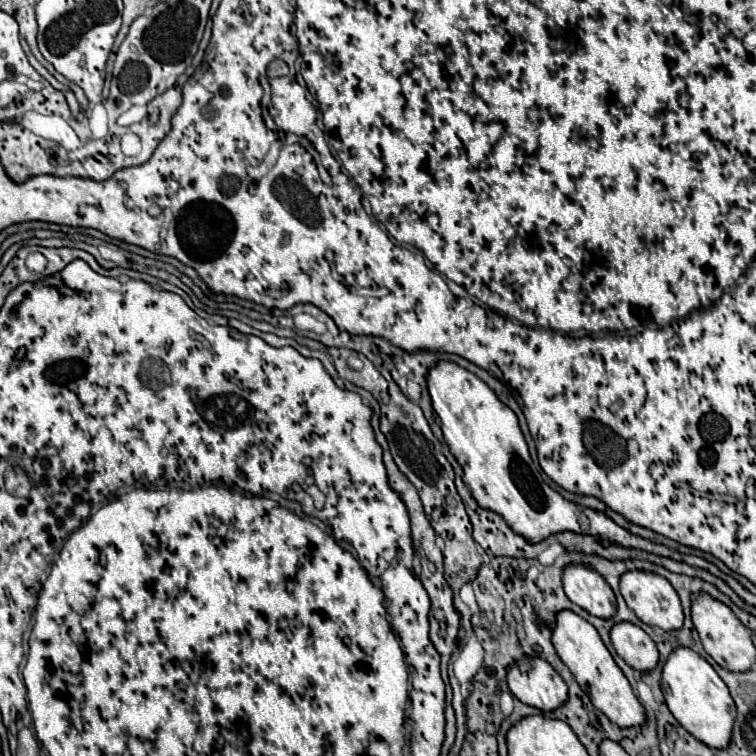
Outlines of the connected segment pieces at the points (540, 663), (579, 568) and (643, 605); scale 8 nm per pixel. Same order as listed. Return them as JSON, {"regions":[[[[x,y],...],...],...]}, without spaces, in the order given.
{"regions":[[[[531,658],[529,670],[521,670],[517,662],[509,666],[507,684],[523,704],[535,706],[543,712],[551,712],[567,700],[567,684],[557,670],[541,658]]],[[[569,564],[563,570],[563,588],[571,602],[599,618],[611,618],[617,610],[615,594],[607,580],[585,564]]],[[[627,570],[619,582],[621,596],[625,598],[627,606],[639,616],[641,622],[649,626],[659,626],[663,630],[677,630],[683,626],[683,608],[679,602],[677,592],[673,590],[671,582],[659,574],[645,572],[645,570]]]]}

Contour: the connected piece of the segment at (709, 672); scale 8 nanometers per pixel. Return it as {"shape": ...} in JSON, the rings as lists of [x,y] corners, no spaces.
{"shape":[[[685,646],[673,650],[673,654],[669,654],[663,666],[661,690],[665,694],[665,702],[671,714],[689,734],[693,734],[697,740],[705,742],[707,746],[727,748],[735,720],[735,702],[725,682],[719,678],[719,674],[701,654]]]}

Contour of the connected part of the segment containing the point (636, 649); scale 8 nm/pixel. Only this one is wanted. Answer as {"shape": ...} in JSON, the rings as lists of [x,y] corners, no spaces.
{"shape":[[[617,622],[611,628],[611,642],[615,652],[637,672],[645,674],[657,666],[659,652],[643,628],[631,622]]]}

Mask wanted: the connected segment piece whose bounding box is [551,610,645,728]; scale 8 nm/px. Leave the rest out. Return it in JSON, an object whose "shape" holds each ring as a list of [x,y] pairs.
{"shape":[[[561,610],[561,612],[557,612],[557,618],[555,618],[551,642],[553,642],[561,662],[575,676],[577,684],[589,694],[593,706],[597,710],[601,710],[613,724],[627,728],[627,726],[639,726],[645,722],[645,710],[639,704],[639,698],[633,694],[629,680],[615,664],[611,652],[605,648],[601,636],[593,628],[593,624],[589,624],[585,618],[581,618],[579,614],[575,614],[571,610]]]}

